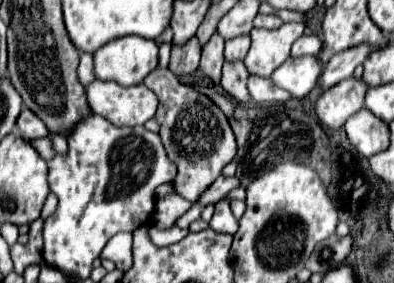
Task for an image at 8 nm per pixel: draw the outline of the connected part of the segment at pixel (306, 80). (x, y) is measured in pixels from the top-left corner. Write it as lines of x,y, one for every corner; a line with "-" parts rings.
315,56
287,58
273,74
271,82
283,90
287,90
295,98
307,96
315,86
323,66
315,62

